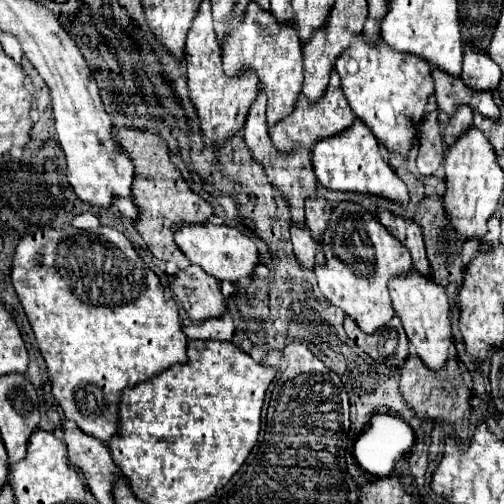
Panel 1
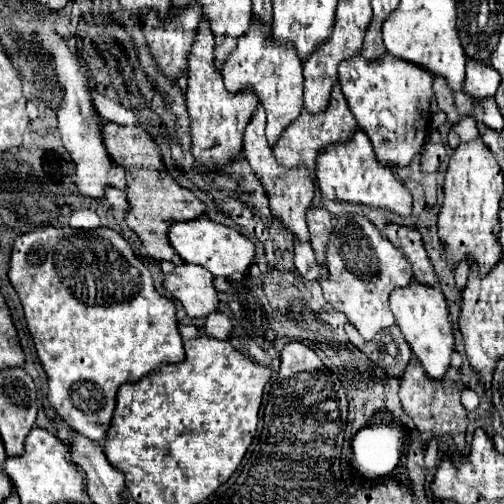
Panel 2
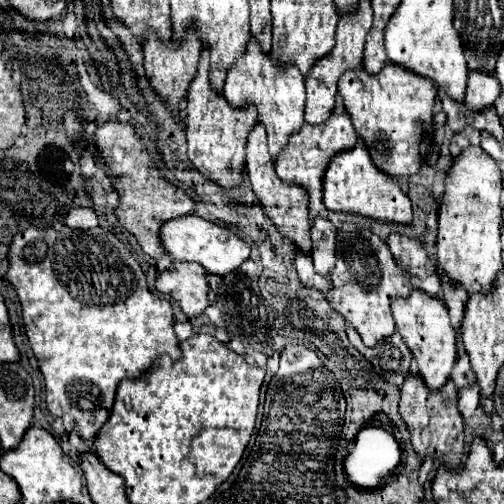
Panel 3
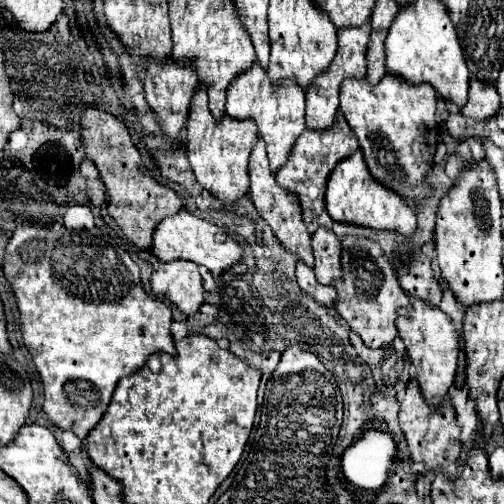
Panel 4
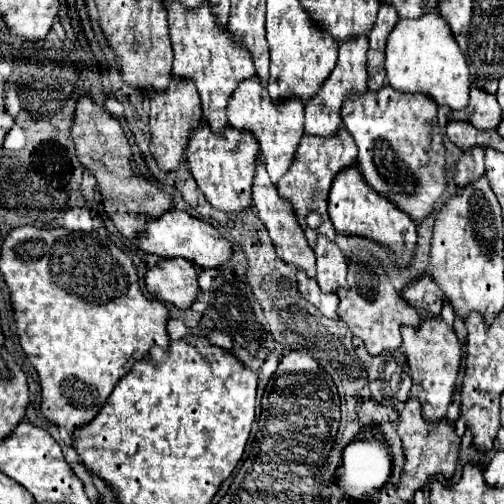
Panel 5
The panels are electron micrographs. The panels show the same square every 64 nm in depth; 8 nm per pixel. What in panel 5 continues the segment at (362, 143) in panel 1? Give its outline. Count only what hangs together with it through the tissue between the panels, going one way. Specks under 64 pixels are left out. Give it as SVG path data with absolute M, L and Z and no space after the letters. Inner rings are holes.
M352 164L352 168L340 172L340 176L336 176L336 180L332 182L332 192L328 196L328 212L336 232L368 236L372 240L382 242L396 254L396 262L400 266L408 264L408 260L412 258L416 246L416 222L408 220L408 216L404 216L404 212L400 212L396 204L388 204L384 196L372 192L372 188L368 188L368 184L364 184L364 180L360 178L358 164Z

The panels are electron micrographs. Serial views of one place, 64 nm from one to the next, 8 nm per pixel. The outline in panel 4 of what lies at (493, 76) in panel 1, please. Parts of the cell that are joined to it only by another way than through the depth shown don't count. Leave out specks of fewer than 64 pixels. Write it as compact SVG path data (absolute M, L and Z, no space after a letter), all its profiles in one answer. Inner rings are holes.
M470 80L468 104L462 108L464 116L486 122L490 116L496 114L498 106L500 106L500 94L492 84L486 84L482 80Z

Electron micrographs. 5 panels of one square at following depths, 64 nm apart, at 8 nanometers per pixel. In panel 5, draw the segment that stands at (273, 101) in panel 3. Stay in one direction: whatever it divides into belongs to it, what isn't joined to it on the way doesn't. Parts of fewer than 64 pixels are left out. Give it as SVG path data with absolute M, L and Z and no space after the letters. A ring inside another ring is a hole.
M252 76L252 80L244 80L244 84L236 88L236 94L232 94L232 100L228 100L226 114L228 114L230 126L238 130L250 130L256 136L266 160L266 170L272 182L276 184L278 178L292 164L298 142L304 134L304 104L296 98L284 100L284 104L272 104L262 80L258 76Z

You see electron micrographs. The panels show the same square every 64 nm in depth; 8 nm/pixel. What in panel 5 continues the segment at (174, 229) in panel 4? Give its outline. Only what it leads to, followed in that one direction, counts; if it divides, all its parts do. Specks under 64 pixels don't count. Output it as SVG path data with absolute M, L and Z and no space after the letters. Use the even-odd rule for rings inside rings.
M172 208L170 212L166 212L158 220L152 220L146 226L146 230L148 232L144 236L140 236L140 240L134 240L134 244L154 258L156 256L162 258L162 260L184 258L184 260L190 260L196 266L202 266L202 268L218 268L224 262L228 262L228 258L234 252L232 242L226 240L212 224L202 222L202 220L186 214L184 210Z

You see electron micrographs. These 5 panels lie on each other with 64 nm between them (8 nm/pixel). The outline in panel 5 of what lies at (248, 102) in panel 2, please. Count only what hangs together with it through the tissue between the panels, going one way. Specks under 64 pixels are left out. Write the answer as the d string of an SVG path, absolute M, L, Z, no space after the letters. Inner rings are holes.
M200 122L200 128L192 132L192 140L186 148L186 160L194 180L204 192L206 200L224 212L244 210L252 204L252 180L254 180L254 160L258 154L258 144L248 136L248 132L236 132L236 128L224 128L222 132L212 132Z

